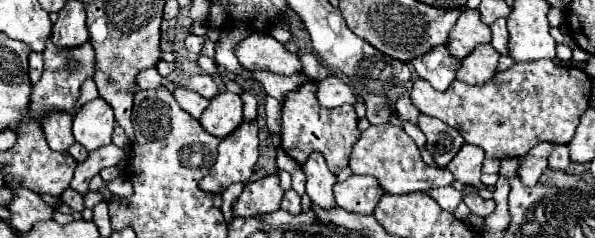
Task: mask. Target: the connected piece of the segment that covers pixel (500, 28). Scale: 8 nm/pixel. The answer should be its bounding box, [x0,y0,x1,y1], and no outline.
[490,17,508,55]

